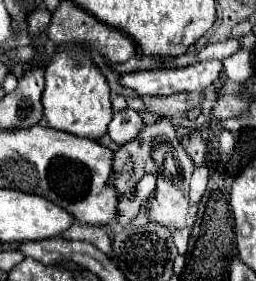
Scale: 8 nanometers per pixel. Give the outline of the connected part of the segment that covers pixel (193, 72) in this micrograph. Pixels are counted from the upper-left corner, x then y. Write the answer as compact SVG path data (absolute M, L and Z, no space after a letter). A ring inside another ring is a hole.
M212 59L190 67L162 67L148 71L132 71L118 77L118 83L136 95L172 95L180 91L204 91L222 71L220 60Z

